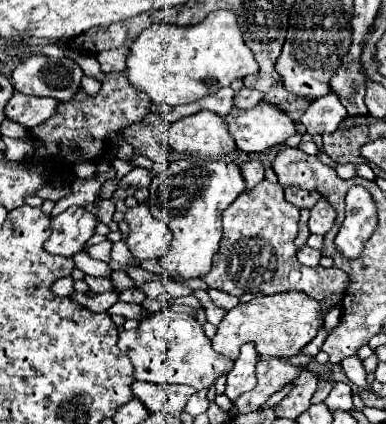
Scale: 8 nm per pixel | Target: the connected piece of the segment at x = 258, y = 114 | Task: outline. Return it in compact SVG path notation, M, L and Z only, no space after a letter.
M259 103L253 109L231 109L225 121L237 147L245 153L263 153L295 135L295 123L269 103Z

